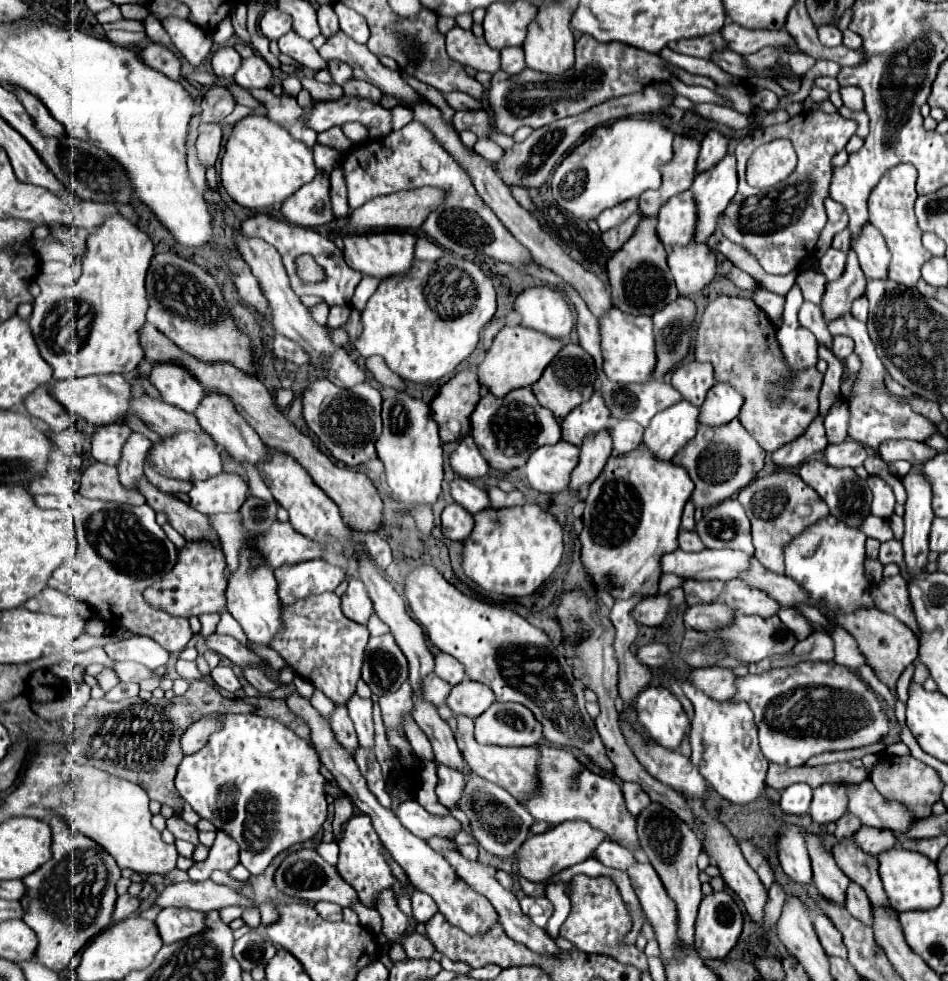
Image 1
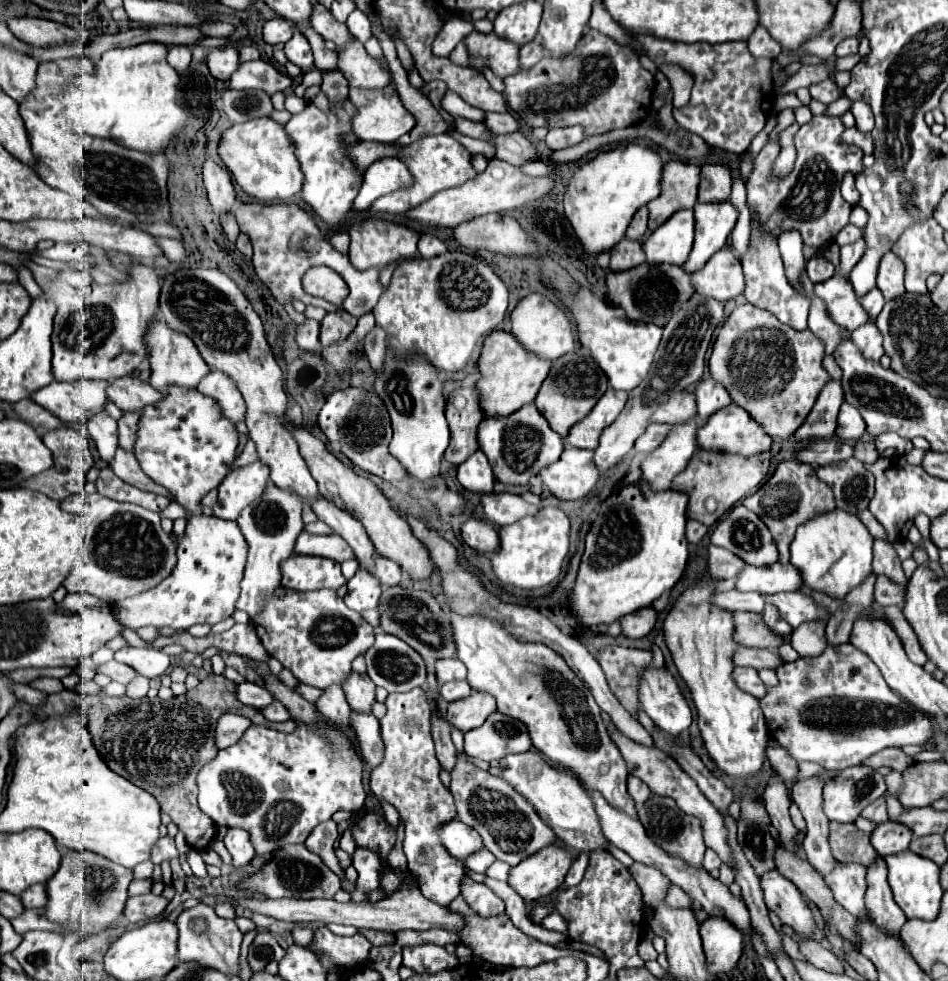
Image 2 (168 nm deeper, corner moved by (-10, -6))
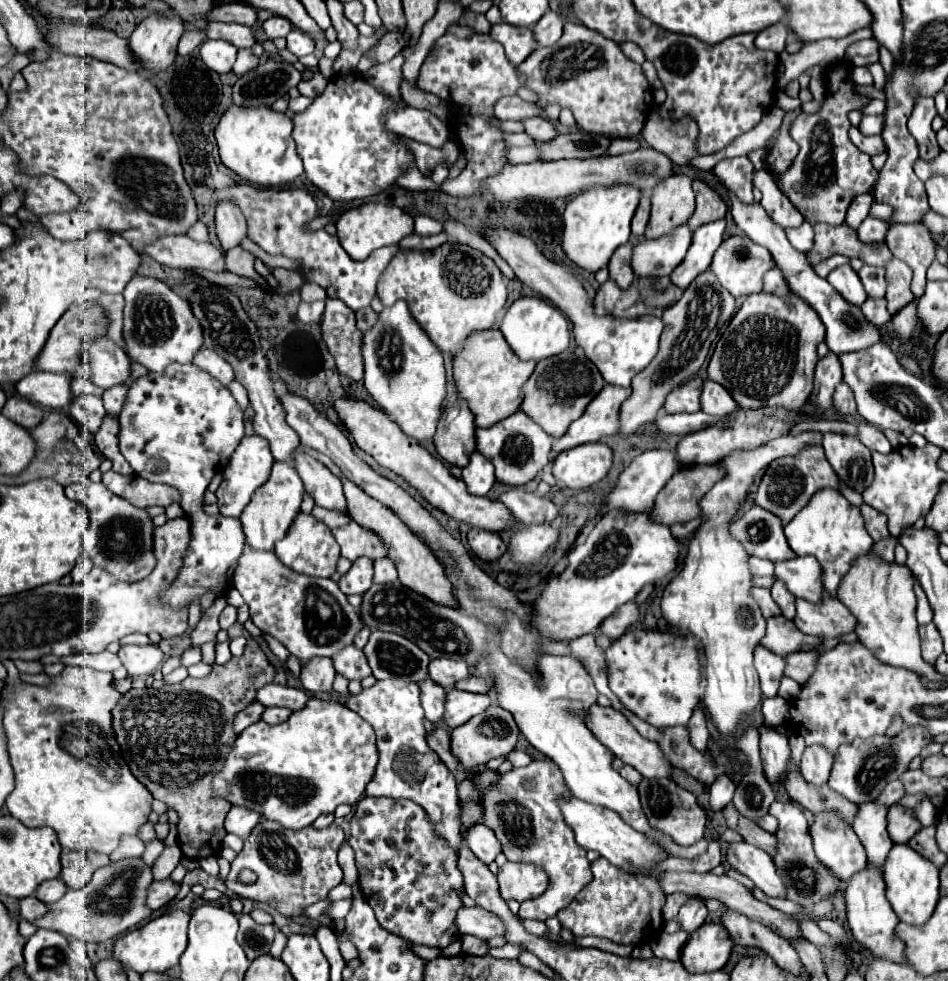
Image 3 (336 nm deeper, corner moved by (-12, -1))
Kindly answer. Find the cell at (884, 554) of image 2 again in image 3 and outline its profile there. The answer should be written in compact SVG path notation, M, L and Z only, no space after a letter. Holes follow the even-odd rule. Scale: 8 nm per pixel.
M861 505L861 513L863 513L863 519L865 519L865 527L867 527L867 533L873 537L873 541L881 541L881 539L889 539L889 531L887 531L887 517L883 513L879 513L877 509L869 507L869 505Z

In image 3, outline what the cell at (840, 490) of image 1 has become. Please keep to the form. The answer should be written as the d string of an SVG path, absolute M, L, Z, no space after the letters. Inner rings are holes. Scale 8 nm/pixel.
M825 433L823 449L837 477L857 493L863 493L873 481L871 451L857 439L837 433Z

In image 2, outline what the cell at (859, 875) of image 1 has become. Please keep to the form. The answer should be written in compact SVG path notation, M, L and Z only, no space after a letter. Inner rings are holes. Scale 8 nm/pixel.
M829 822L829 846L839 862L857 862L869 866L877 856L869 842L869 834L861 832L855 824Z

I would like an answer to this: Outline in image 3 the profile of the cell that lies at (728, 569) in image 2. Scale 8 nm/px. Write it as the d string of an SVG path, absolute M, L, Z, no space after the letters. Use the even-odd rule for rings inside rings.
M749 557L749 569L751 569L751 575L771 575L773 573L773 563L765 561L765 559Z

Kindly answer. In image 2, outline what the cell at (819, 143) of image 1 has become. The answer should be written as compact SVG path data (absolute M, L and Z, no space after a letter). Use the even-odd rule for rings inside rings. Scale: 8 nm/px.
M813 116L811 122L803 124L795 134L797 160L785 178L773 176L775 144L767 144L757 160L755 168L747 180L747 204L757 214L765 214L765 226L775 234L781 230L799 230L803 242L809 246L827 246L835 242L837 232L849 224L851 204L847 204L839 192L845 174L863 172L863 154L855 146L845 146L839 142L843 132L843 122L839 118Z

